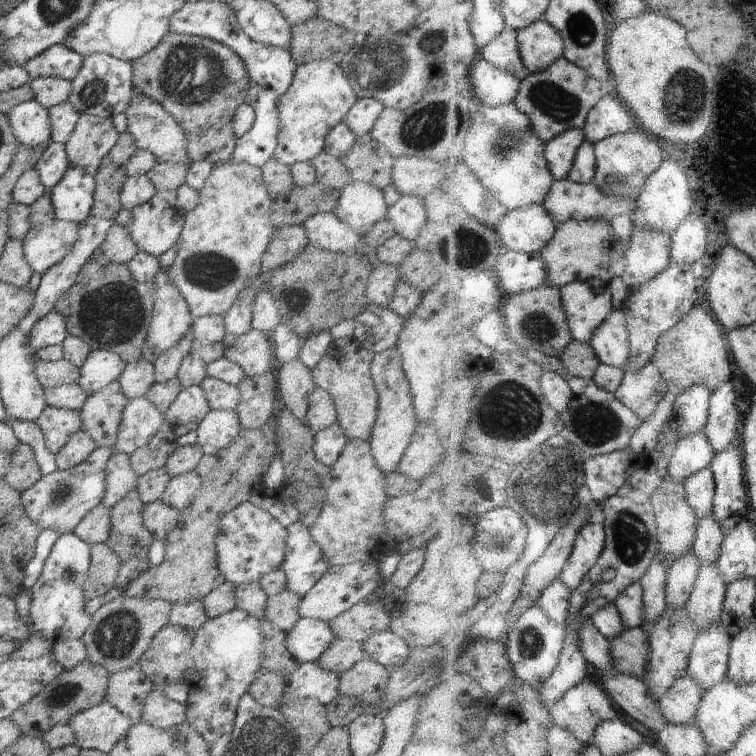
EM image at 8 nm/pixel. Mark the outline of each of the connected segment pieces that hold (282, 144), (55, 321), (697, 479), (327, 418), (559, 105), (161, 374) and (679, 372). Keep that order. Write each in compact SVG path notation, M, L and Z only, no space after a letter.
M320 60L298 65L290 88L279 99L277 106L279 128L277 130L277 146L274 150L273 158L290 168L301 161L311 162L324 150L325 137L330 133L330 130L345 121L346 114L356 104L357 100L344 70L335 63L328 60Z
M52 311L36 322L32 328L29 342L31 348L36 352L47 347L61 346L67 336L62 316Z
M710 467L700 470L685 482L688 499L691 506L696 510L699 519L715 515L715 497L717 483L715 472Z
M319 387L309 397L309 406L305 417L306 426L316 434L337 423L335 403L332 398Z
M563 57L547 70L532 73L524 80L516 104L531 119L539 138L548 144L568 130L585 128L592 110L606 94L602 90L602 82L590 78L586 70Z
M191 325L185 336L174 347L171 347L166 353L160 354L160 357L152 363L155 367L157 383L164 383L177 377L181 363L191 352L194 341Z
M694 308L680 322L680 326L672 328L664 338L660 340L658 354L652 359L655 366L663 372L669 389L677 396L693 385L707 385L712 392L724 387L724 382L732 376L732 362L730 362L729 342L726 342L722 325L714 320L712 314L708 314L702 308Z

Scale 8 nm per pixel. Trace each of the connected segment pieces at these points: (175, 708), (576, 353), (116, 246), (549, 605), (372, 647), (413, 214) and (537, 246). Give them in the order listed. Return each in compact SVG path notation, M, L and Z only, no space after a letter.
M154 690L148 694L140 720L152 727L167 730L172 726L187 723L185 706Z
M573 341L561 358L572 375L586 381L595 380L602 364L594 346L581 341Z
M115 222L100 248L108 262L118 265L127 265L140 251L132 241L129 231Z
M564 580L554 581L544 592L540 606L560 625L568 625L571 617L573 591Z
M392 630L368 638L364 651L366 657L389 669L403 666L412 654L412 648Z
M402 195L400 200L388 208L387 218L394 226L395 235L417 242L427 222L427 212L422 198Z
M544 204L511 210L502 224L495 228L505 246L529 254L543 253L555 240L558 229L558 223Z

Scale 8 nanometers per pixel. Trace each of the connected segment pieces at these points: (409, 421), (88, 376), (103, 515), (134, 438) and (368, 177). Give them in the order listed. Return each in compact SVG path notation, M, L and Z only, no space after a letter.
M396 347L376 353L371 366L371 374L378 394L377 420L372 428L369 446L378 469L388 477L395 473L400 458L408 449L419 421L413 408L413 399L408 390L408 380L402 369L402 356Z
M107 349L91 350L79 369L77 384L90 396L118 381L126 364Z
M100 504L74 528L73 534L88 545L107 543L111 532L111 512Z
M145 397L129 400L123 411L115 450L130 456L136 450L147 446L164 420L164 414L160 414L158 408Z
M369 133L358 135L351 152L340 158L353 181L384 189L392 183L392 156Z

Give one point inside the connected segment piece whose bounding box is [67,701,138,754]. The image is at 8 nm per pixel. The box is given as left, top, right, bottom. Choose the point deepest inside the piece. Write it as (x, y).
(101, 727)

